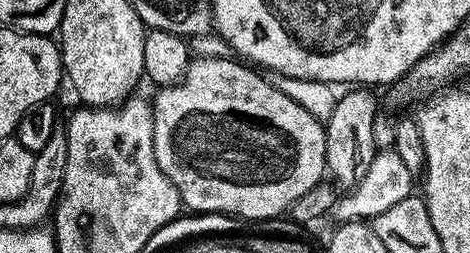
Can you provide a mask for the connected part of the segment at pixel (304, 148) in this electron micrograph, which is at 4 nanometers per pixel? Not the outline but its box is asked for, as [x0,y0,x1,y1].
[153,57,326,220]

